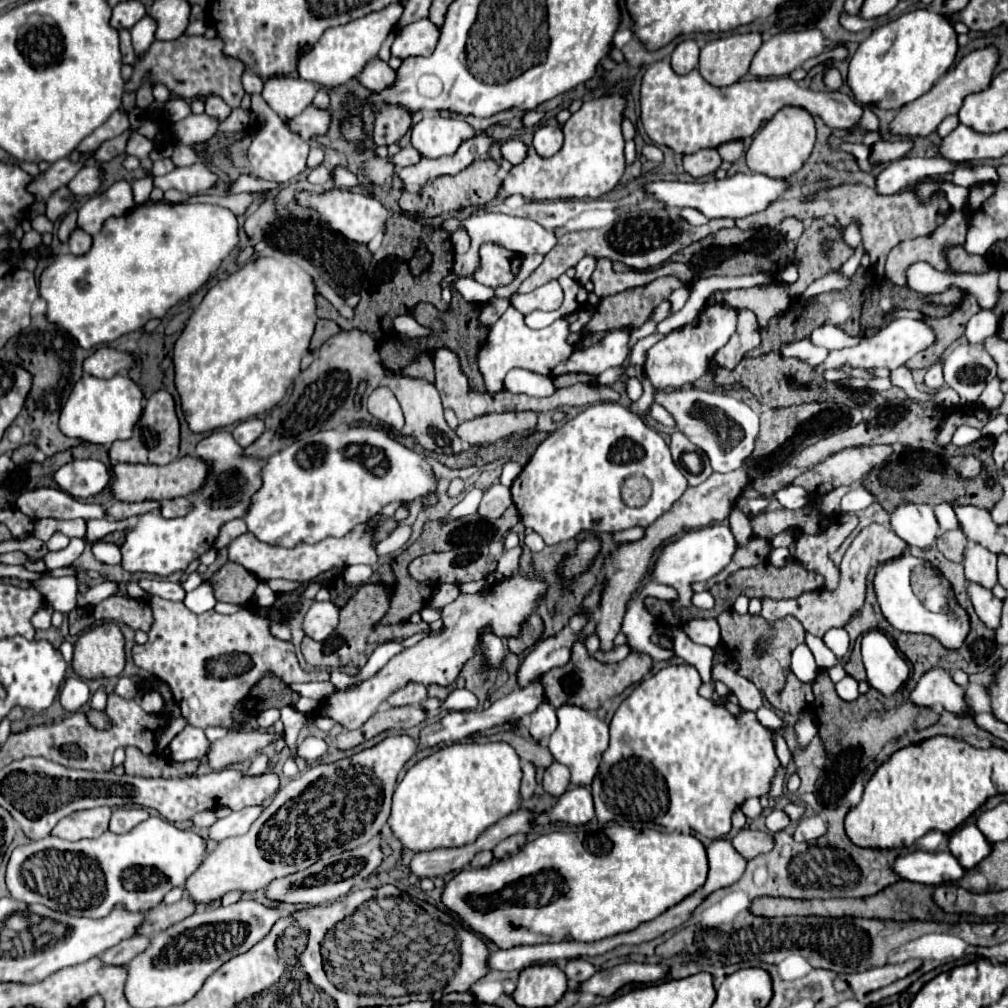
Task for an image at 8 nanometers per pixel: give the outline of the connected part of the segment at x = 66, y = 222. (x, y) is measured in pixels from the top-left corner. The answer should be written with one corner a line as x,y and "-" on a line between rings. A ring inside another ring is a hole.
69,211
63,219
61,219
61,225
59,225
59,231
57,231
57,237
63,245
67,245
69,241
69,235
77,229
77,211

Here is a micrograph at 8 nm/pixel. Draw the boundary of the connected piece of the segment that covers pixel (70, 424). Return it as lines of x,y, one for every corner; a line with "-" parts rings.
83,375
83,379
75,383
65,407
61,409
59,429
67,437
77,437
97,445
111,445
119,439
131,439
133,429
143,417
143,401
145,397
139,385
129,375
115,375
111,379

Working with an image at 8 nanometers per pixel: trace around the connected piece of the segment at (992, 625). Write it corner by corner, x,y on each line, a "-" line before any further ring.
967,583
967,591
969,597
973,601
973,607
979,615
979,619
989,627
989,629
997,629
1001,625
1001,611
1003,611
1003,601
997,599
991,591
979,587
977,583

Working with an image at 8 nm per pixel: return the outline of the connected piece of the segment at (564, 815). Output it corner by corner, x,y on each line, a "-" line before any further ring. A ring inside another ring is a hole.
571,787
555,807
547,809
543,815
533,819
533,825
549,825
549,823
569,823
569,825
585,825
595,817
593,797
589,787

